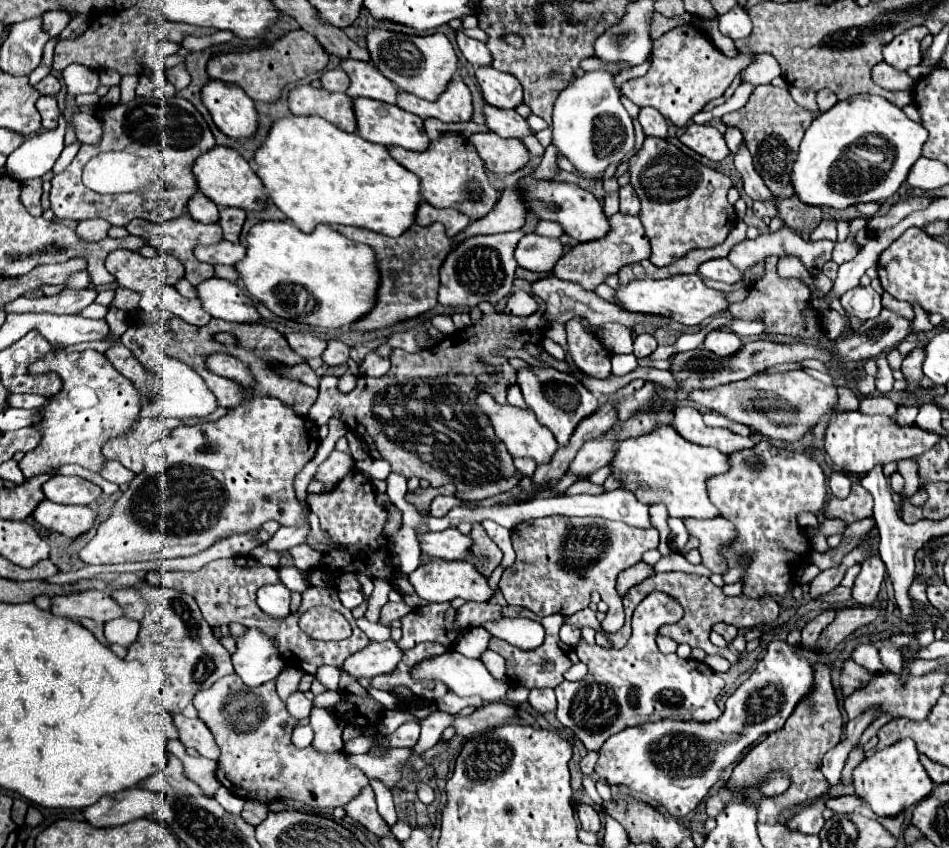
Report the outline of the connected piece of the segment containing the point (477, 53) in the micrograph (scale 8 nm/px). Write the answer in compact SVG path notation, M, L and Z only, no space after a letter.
M457 32L457 44L459 44L459 50L465 56L465 60L471 62L473 66L489 66L491 64L491 52L485 46L485 42L467 38L465 34Z

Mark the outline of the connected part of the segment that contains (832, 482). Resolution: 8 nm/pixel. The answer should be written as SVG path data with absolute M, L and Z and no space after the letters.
M833 472L829 478L827 478L827 486L829 486L829 490L831 490L831 494L833 496L837 496L837 498L845 498L847 494L849 494L849 490L851 490L851 480L845 476L845 474L839 474L839 472Z

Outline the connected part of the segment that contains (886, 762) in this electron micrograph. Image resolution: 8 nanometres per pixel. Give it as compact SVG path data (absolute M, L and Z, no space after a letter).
M911 738L899 740L897 744L875 752L871 758L865 758L853 770L853 784L855 794L863 798L877 816L897 816L903 810L919 804L933 790L933 782L921 766L919 752Z

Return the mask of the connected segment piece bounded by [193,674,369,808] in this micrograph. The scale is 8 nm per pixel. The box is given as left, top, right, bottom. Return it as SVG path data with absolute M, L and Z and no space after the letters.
M237 674L223 676L211 688L197 692L193 706L221 748L217 764L219 782L241 798L265 804L293 798L313 808L337 808L345 806L369 784L367 776L347 762L345 752L321 754L313 746L293 746L291 734L299 720L287 714L285 702L277 696L273 680L249 688Z

